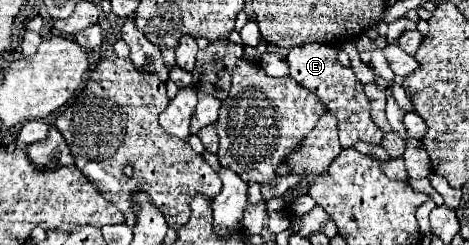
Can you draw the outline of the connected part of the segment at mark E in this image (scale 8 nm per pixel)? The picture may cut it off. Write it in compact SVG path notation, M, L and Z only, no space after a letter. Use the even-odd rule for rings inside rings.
M302 44L288 52L286 56L290 64L290 76L304 88L312 90L322 98L322 104L326 104L328 112L336 114L338 118L338 134L342 148L352 148L356 142L368 142L368 144L380 144L382 130L372 122L370 118L370 102L364 94L364 86L356 80L352 68L344 68L338 62L338 54L332 46L326 44Z

